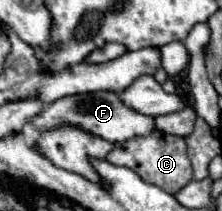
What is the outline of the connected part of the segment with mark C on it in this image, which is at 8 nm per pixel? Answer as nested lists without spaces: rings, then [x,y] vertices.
[[[153,131],[153,135],[129,139],[125,143],[115,143],[115,149],[107,155],[107,161],[135,171],[145,183],[161,187],[163,191],[171,195],[175,195],[179,189],[183,189],[193,179],[193,169],[187,157],[185,139],[175,137],[175,135],[165,135],[161,131]]]

